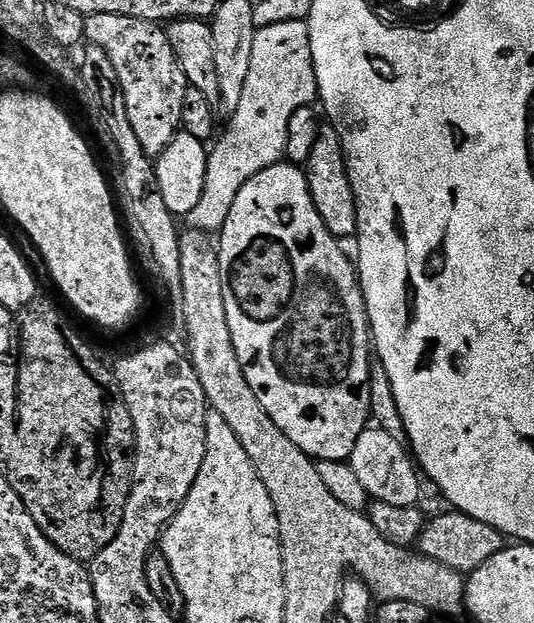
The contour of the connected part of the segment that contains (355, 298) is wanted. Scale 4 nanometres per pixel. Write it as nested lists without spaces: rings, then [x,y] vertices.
[[[281,162],[254,174],[242,190],[238,190],[238,198],[234,198],[234,206],[230,206],[230,214],[226,218],[226,226],[218,233],[218,251],[220,253],[220,273],[222,274],[222,298],[226,298],[226,322],[230,322],[230,338],[234,338],[234,354],[238,354],[238,362],[242,362],[242,374],[246,374],[246,382],[250,382],[250,390],[258,394],[258,402],[262,402],[266,414],[274,418],[274,426],[301,448],[307,456],[319,462],[322,460],[348,460],[354,450],[354,442],[369,427],[372,411],[370,410],[370,366],[374,359],[372,334],[368,327],[368,307],[364,301],[364,291],[360,285],[360,273],[353,257],[343,252],[341,241],[336,239],[330,230],[326,230],[326,222],[318,215],[314,207],[314,198],[310,198],[310,186],[304,177],[303,167]]]

